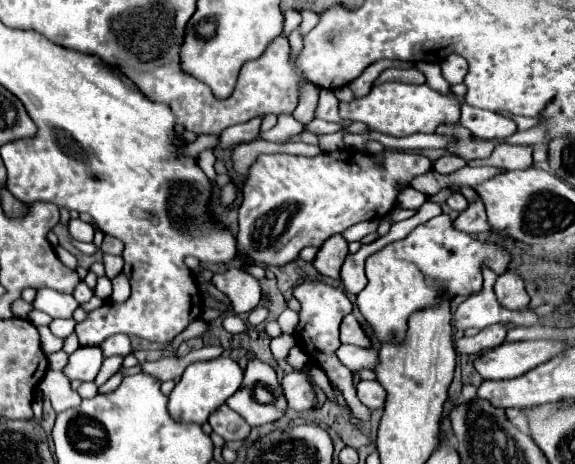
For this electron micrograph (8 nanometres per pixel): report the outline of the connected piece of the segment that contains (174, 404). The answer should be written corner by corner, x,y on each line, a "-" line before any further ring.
214,358
214,360
200,360
200,362
192,362
180,382
176,384
176,388
170,394
170,402
168,402
168,410
172,414
174,420
182,420
182,422
196,422
196,424
204,424
208,420
208,416
222,406
242,384
242,376
244,370
238,366
238,362
234,362
232,358

